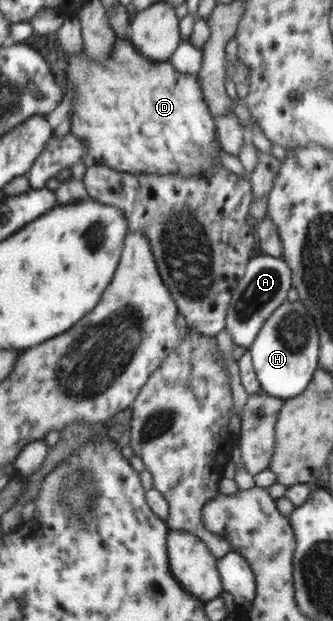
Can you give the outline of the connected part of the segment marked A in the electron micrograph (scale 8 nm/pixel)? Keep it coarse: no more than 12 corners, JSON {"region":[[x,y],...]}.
{"region":[[262,254],[233,290],[231,342],[247,350],[286,301],[290,271]]}

